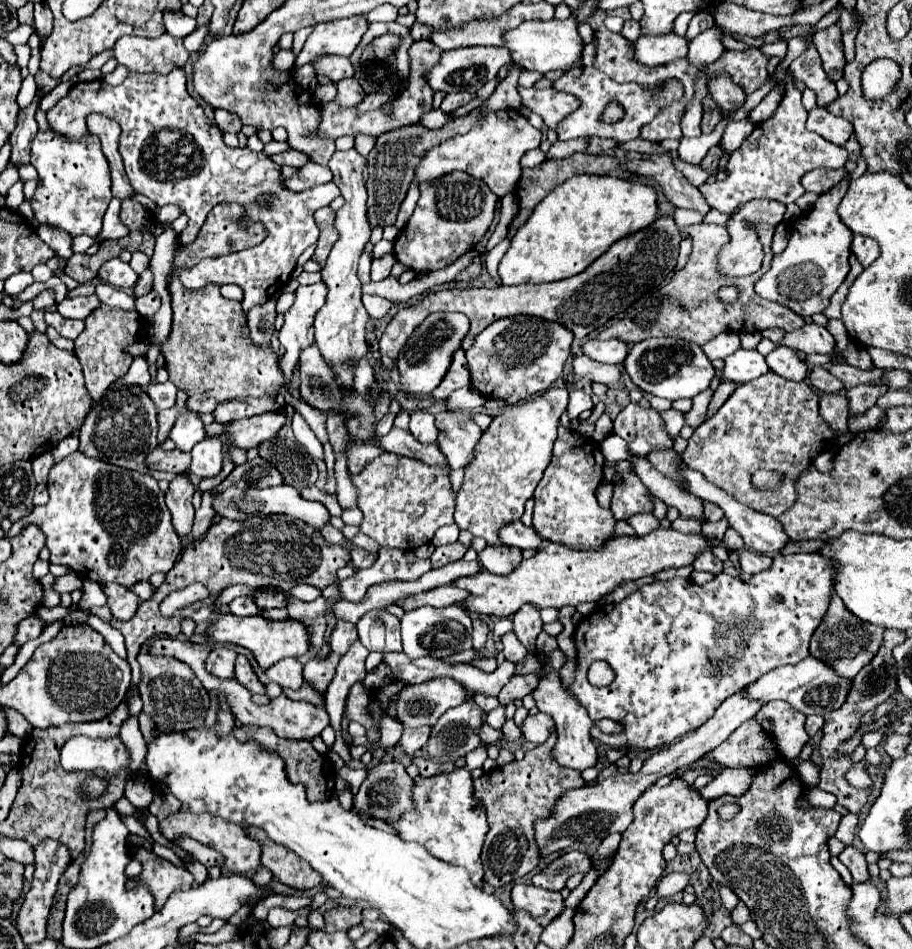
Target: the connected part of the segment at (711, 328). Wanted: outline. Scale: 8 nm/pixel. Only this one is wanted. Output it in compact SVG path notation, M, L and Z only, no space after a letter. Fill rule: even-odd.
M695 224L695 226L683 228L687 234L693 236L693 252L691 252L685 268L677 270L673 274L671 282L667 286L659 288L653 296L641 298L635 304L635 308L631 310L631 314L627 314L625 318L615 322L607 330L603 330L597 338L599 340L619 338L619 340L627 342L629 346L633 346L633 344L637 344L649 336L673 336L673 338L683 338L683 340L689 340L689 342L703 346L723 332L745 334L745 332L763 332L767 328L781 328L785 332L791 332L791 330L801 328L805 324L805 320L799 314L785 308L783 304L769 302L769 300L761 298L753 290L759 276L763 276L771 268L771 258L773 258L771 240L773 240L773 232L775 232L775 228L769 224L759 224L757 228L759 228L761 242L763 242L763 252L765 252L763 266L759 268L757 274L741 276L741 278L725 276L719 272L717 256L721 252L721 248L729 242L729 232L723 226L719 226L719 224ZM727 284L735 284L741 290L741 296L735 304L723 304L717 298L717 290L721 286L727 286Z

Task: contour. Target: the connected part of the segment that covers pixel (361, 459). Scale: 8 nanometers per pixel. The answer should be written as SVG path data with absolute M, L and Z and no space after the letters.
M353 444L353 448L349 448L349 470L351 474L359 474L373 458L381 456L385 450L383 448L377 448L377 446L357 446Z

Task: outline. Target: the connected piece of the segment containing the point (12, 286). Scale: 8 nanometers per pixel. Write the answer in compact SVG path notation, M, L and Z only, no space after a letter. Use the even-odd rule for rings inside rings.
M19 272L19 274L13 274L11 278L5 280L5 292L11 294L11 296L17 296L21 294L29 284L33 284L33 276L29 272Z

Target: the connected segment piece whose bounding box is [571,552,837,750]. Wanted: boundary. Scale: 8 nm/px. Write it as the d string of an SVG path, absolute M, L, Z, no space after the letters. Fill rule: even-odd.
M819 552L793 556L777 554L773 558L773 568L769 568L769 572L759 572L749 582L729 574L715 576L705 586L697 586L685 578L673 578L669 582L657 580L633 592L623 602L597 606L575 630L579 670L571 692L585 706L593 722L597 718L613 718L625 724L625 732L607 736L593 726L591 736L611 748L651 750L671 744L705 724L719 704L743 690L745 684L751 684L777 666L799 664L809 656L809 640L825 618L835 594L835 574L835 562ZM593 660L607 660L611 664L615 680L609 686L595 688L587 680L587 670Z

